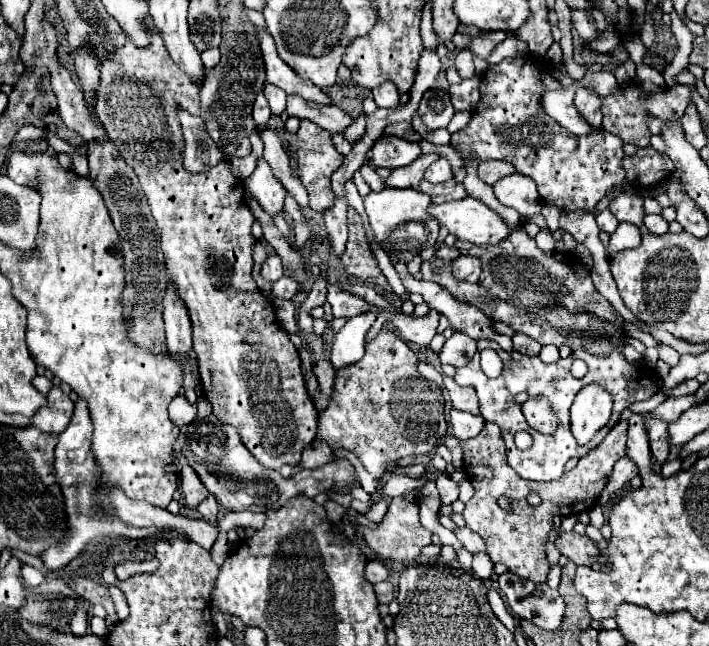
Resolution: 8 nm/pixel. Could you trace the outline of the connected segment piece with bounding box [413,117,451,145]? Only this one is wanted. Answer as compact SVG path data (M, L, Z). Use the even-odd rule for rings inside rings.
M417 117L413 119L413 127L419 131L419 135L425 139L425 141L429 141L429 143L433 143L433 145L447 145L449 143L449 131L447 129L437 129L437 131L427 131L419 121L417 121Z

